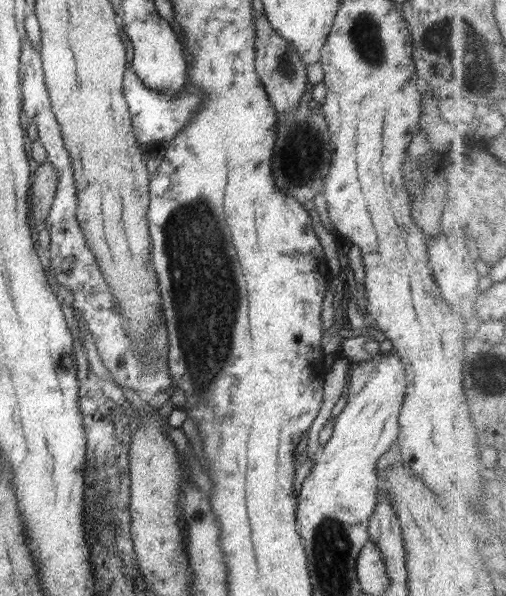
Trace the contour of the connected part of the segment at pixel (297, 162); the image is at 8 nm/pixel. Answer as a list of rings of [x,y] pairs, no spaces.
[[[311,90],[306,91],[297,104],[297,109],[292,114],[278,114],[276,129],[276,140],[274,143],[274,154],[272,154],[272,175],[278,190],[282,193],[294,197],[300,204],[310,207],[312,200],[317,194],[324,191],[325,177],[330,167],[330,131],[326,115],[322,112],[320,106],[315,110],[311,110],[308,102],[310,102]]]

